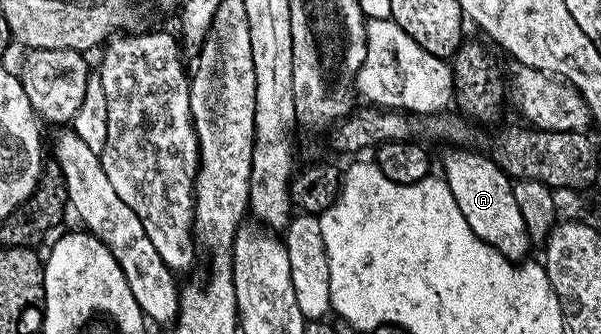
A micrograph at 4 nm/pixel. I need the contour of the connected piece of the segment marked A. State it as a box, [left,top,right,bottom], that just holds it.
[441,147,532,262]

